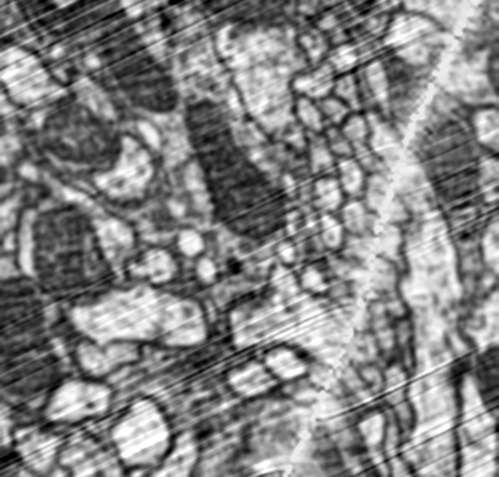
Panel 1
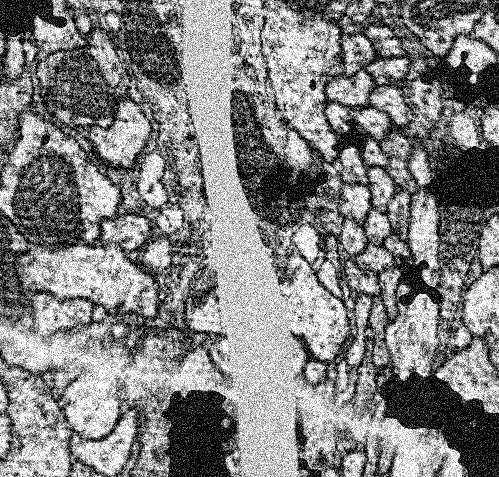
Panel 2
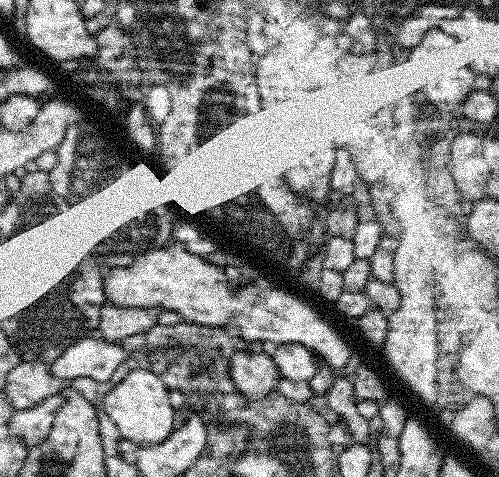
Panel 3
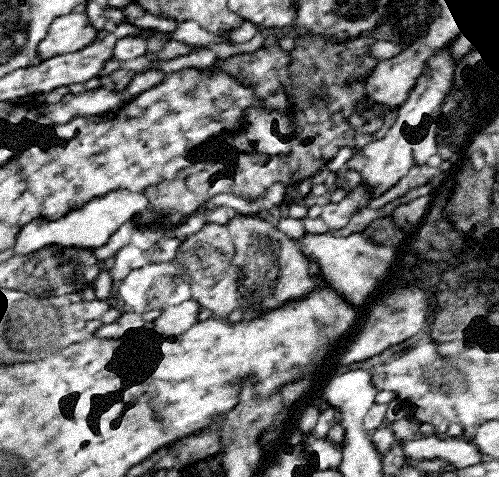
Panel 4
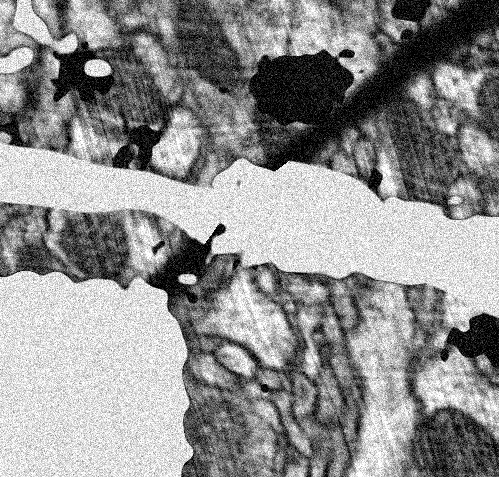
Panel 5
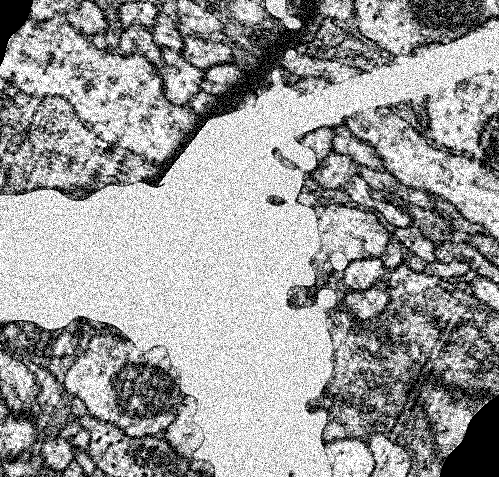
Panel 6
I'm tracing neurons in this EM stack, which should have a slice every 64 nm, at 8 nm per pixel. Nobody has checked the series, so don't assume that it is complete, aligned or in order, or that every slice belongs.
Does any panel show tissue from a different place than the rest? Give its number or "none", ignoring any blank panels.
4

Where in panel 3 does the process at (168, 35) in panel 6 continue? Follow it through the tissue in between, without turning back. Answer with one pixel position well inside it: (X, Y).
(359, 66)

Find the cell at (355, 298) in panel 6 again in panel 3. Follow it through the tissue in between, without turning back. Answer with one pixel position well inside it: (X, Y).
(257, 376)

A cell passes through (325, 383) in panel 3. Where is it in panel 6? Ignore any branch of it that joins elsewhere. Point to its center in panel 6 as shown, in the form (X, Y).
(392, 257)

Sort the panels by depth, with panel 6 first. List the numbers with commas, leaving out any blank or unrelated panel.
6, 5, 2, 1, 3

